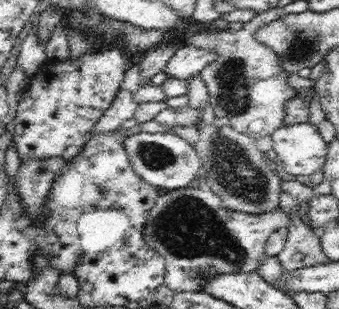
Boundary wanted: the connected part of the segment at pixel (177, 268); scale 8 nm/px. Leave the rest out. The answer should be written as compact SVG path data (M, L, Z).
M191 185L184 189L169 189L160 195L148 212L143 231L145 244L165 261L163 285L172 292L202 291L214 278L256 274L262 270L264 250L276 228L288 226L288 215L281 209L265 215L249 215L228 210L209 188Z

